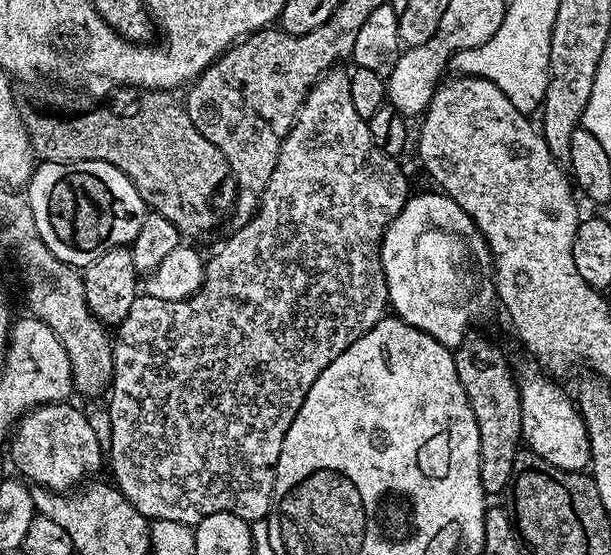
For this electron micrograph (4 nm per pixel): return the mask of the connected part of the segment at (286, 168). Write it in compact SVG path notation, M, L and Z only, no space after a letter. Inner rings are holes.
M341 68L330 70L309 89L297 119L288 134L284 135L275 172L261 194L261 203L252 220L243 228L232 231L228 235L230 238L218 248L217 255L205 262L205 279L197 292L178 302L138 296L131 304L130 312L116 327L113 338L113 381L107 391L107 409L111 420L111 448L107 452L107 466L113 469L112 481L116 489L145 518L196 524L208 514L227 512L253 523L268 515L279 452L283 448L287 428L291 428L311 384L315 384L319 372L323 372L323 368L327 368L335 356L355 344L359 336L366 334L376 322L386 317L389 293L385 273L381 271L381 238L389 221L399 216L406 200L411 197L409 182L397 162L400 161L396 157L384 154L375 140L371 140L367 119L355 112L355 104L351 104L349 74L341 71Z

